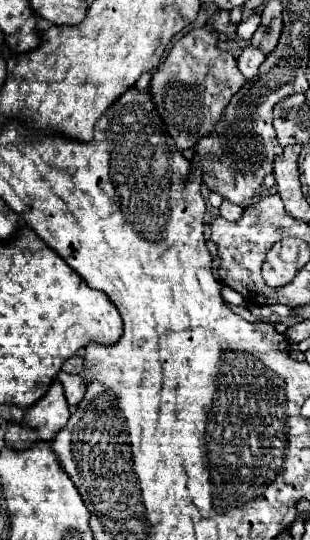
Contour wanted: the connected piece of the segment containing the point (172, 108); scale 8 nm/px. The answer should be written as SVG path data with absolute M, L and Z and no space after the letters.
M194 28L184 34L168 52L166 60L152 76L150 88L154 92L156 110L164 120L166 130L174 138L178 150L196 146L196 142L214 130L232 94L244 86L246 78L236 66L230 52L220 50L218 34L212 28Z

